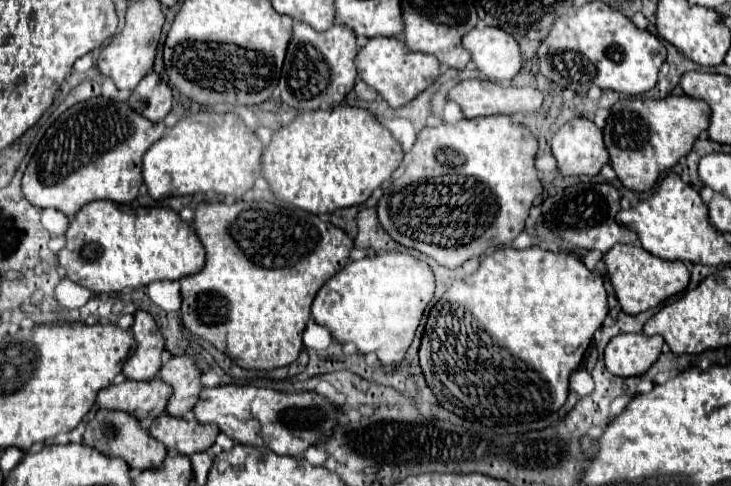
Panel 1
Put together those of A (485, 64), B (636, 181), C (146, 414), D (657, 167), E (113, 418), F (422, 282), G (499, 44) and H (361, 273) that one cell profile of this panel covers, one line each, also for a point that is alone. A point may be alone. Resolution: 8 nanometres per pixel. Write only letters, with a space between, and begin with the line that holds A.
A G
B D
C
E
F H

